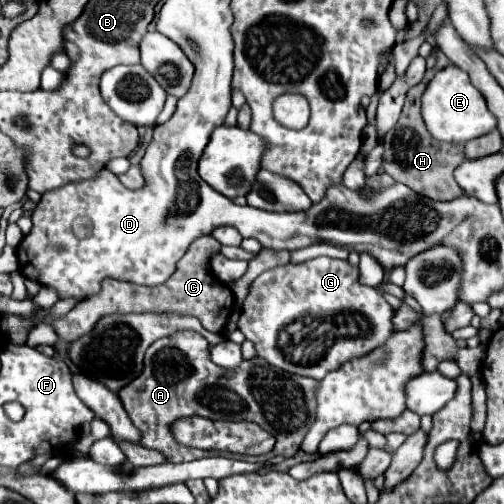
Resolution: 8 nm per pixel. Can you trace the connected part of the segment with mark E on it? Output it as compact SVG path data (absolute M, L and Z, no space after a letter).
M447 66L439 70L427 84L421 98L421 116L433 138L439 142L467 142L477 136L483 136L495 128L495 118L487 110L483 94L471 84L469 76L457 66Z

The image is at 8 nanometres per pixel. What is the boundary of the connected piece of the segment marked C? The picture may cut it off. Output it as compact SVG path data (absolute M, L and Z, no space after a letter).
M211 236L197 238L185 256L179 260L177 270L173 276L159 284L159 286L139 286L133 282L121 282L121 280L105 280L103 288L97 296L79 302L67 316L59 318L53 328L63 344L75 342L83 334L89 334L93 326L109 314L143 314L143 312L157 312L157 314L185 314L195 316L201 320L203 328L209 328L211 332L223 334L227 320L233 312L233 292L223 282L217 282L213 272L209 270L209 262L213 254L219 252L219 244Z

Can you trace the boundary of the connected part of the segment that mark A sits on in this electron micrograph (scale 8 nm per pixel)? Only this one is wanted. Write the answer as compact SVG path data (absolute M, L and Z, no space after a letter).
M177 332L173 336L153 342L145 354L143 372L119 390L121 402L141 432L141 446L161 452L167 462L191 462L205 456L221 456L217 450L193 450L177 444L169 432L169 424L185 416L225 418L225 420L251 420L271 432L277 442L265 456L243 456L249 462L265 462L273 456L291 458L297 454L309 426L317 418L317 380L305 376L285 374L261 358L253 358L251 374L245 382L237 384L237 372L225 372L209 358L209 342L197 332Z

